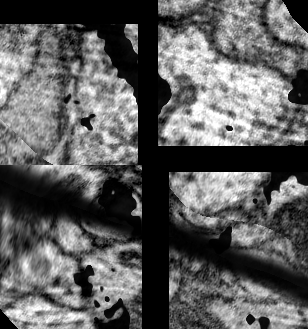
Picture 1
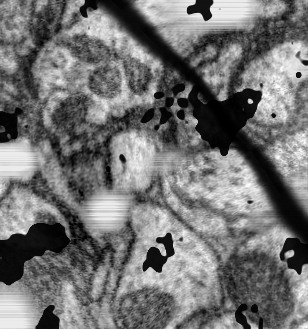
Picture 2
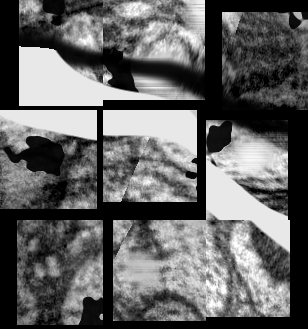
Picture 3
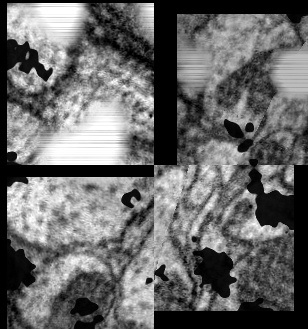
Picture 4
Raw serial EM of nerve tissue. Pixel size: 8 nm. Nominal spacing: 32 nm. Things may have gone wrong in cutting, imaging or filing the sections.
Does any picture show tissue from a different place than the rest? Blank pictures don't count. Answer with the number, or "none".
none

